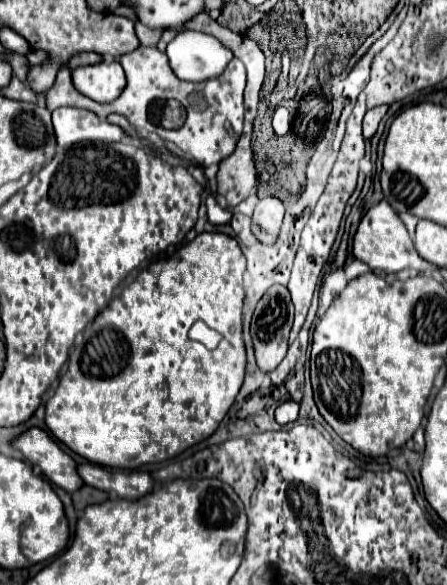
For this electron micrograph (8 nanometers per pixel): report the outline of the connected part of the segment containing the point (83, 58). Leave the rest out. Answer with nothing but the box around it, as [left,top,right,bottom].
[65,52,101,68]

